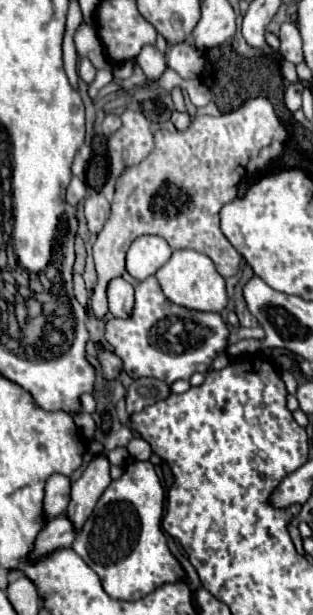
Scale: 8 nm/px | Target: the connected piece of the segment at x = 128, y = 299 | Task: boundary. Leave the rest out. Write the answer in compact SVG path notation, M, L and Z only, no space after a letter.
M123 278L111 280L107 288L107 298L109 298L109 312L115 318L129 318L133 314L135 292L133 292L133 286Z

